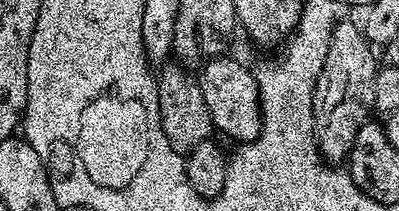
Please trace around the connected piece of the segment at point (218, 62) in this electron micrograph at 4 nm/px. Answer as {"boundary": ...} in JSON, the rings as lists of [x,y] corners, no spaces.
{"boundary":[[[230,54],[217,56],[203,64],[196,79],[200,94],[204,94],[204,106],[212,114],[212,122],[219,133],[231,136],[237,142],[255,140],[262,133],[262,102],[258,97],[258,77]]]}

